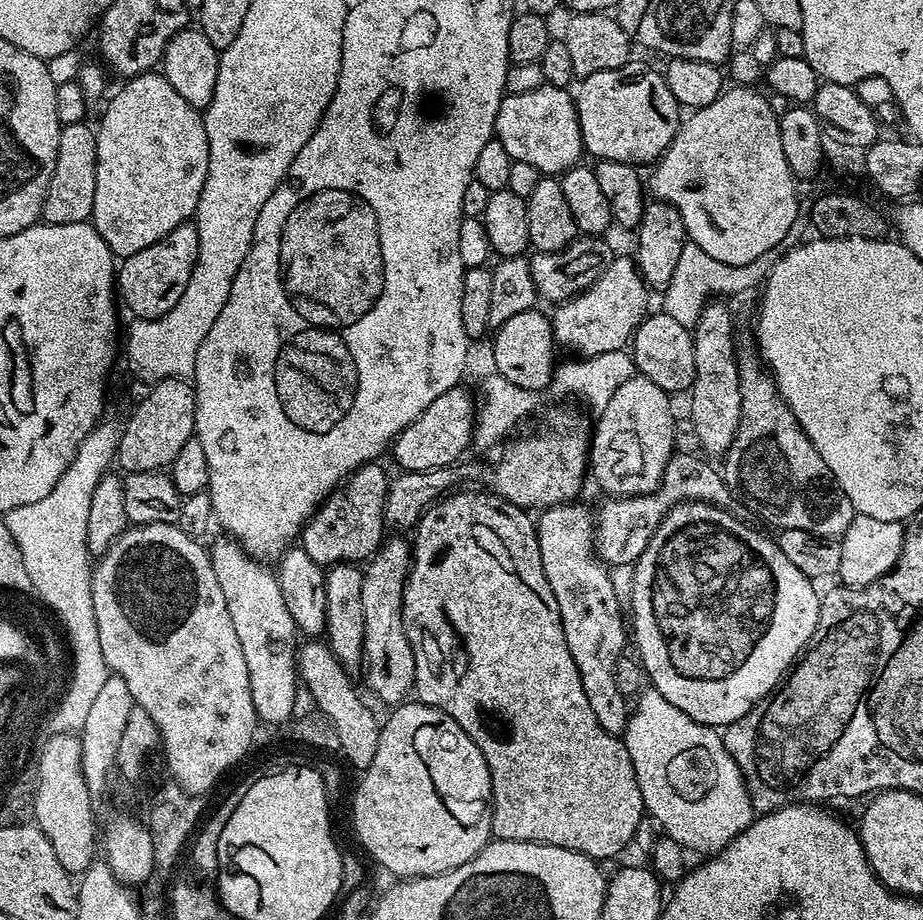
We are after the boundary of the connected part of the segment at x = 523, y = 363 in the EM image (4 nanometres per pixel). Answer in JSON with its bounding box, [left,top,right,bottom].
[491,308,558,394]

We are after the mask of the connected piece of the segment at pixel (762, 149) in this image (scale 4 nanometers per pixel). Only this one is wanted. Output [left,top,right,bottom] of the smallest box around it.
[652,86,802,266]

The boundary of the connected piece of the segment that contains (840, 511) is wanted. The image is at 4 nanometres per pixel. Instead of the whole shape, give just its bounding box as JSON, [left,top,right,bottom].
[722,351,857,541]

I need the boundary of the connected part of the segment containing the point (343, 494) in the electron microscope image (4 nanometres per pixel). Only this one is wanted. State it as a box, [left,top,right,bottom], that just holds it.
[298,462,390,564]

